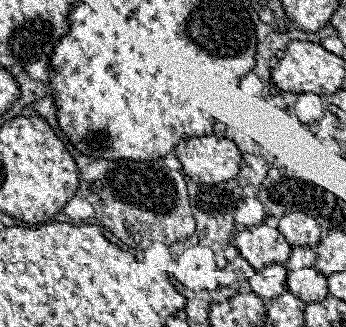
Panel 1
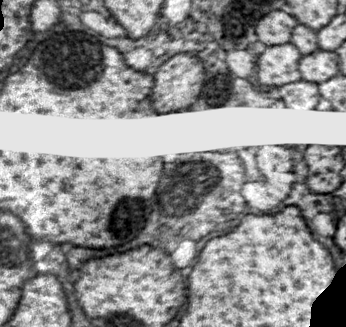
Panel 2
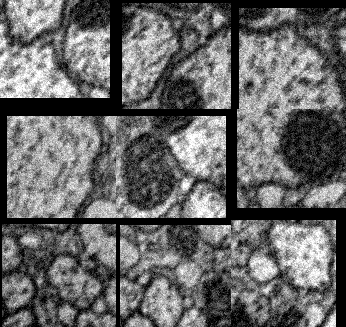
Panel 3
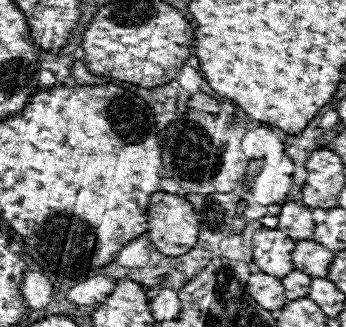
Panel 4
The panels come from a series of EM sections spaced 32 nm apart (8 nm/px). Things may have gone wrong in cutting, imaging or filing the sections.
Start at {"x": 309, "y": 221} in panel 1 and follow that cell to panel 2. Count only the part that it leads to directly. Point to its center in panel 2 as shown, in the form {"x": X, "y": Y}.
{"x": 277, "y": 28}

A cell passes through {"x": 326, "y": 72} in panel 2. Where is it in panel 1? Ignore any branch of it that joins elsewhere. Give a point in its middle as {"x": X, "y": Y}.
{"x": 312, "y": 286}

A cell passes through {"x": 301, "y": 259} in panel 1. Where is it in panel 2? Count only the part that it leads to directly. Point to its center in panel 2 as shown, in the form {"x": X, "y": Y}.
{"x": 304, "y": 37}

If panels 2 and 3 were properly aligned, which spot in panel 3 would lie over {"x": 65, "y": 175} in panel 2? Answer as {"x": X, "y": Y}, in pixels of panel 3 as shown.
{"x": 261, "y": 98}

